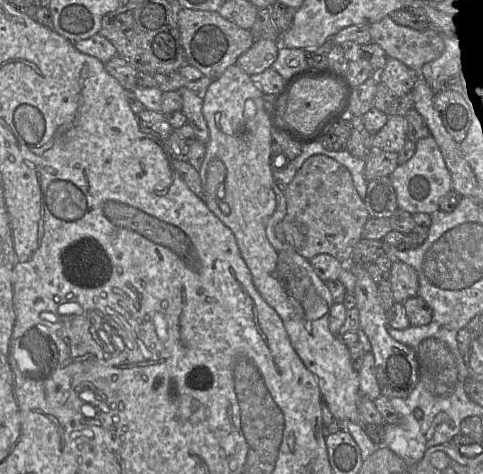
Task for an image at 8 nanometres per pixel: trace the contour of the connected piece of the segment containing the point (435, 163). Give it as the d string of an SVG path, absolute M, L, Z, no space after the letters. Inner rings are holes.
M432 136L420 139L416 152L405 164L400 164L389 176L397 194L399 209L411 214L432 214L440 210L440 200L452 188L451 173L448 170L442 152Z

